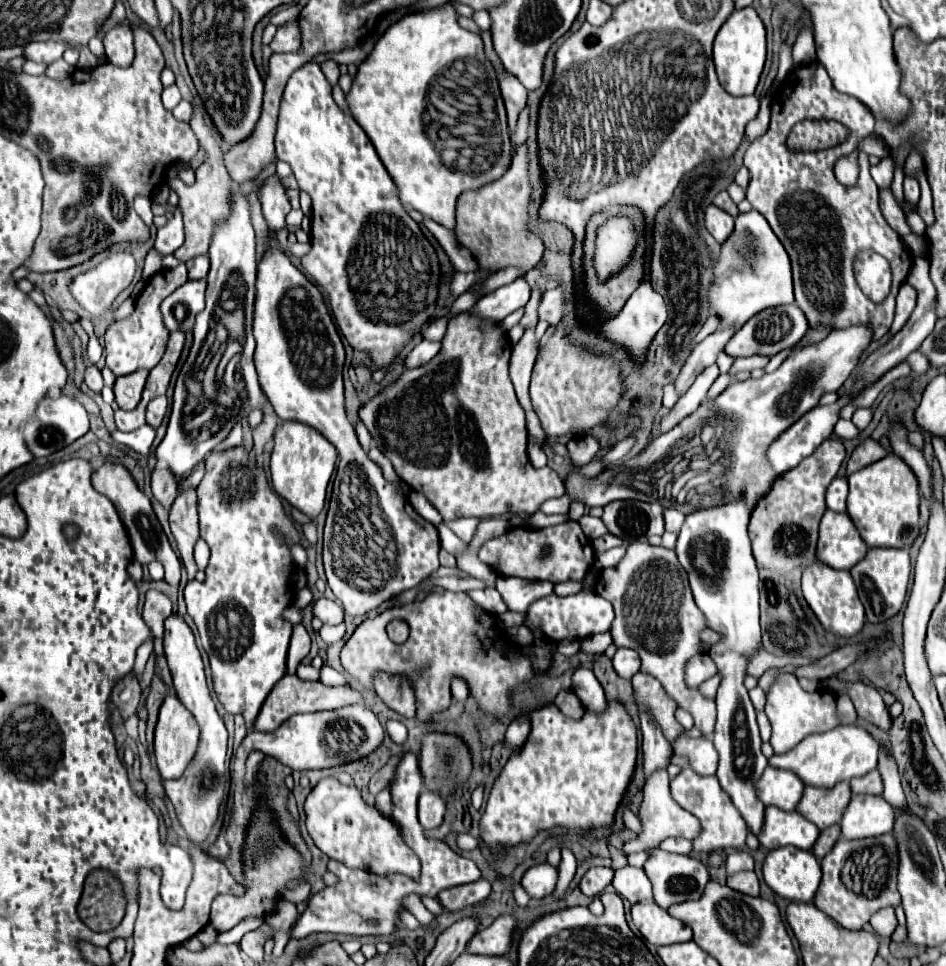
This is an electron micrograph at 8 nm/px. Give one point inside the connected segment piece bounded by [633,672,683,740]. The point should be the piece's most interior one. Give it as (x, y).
(650, 698)

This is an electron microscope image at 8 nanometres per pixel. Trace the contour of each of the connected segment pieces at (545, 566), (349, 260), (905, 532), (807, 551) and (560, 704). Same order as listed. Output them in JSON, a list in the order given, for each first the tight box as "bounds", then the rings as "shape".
[{"bounds":[477,520,595,584],"shape":[[[573,520],[557,526],[547,526],[543,530],[533,530],[523,526],[511,528],[503,536],[495,536],[487,540],[479,548],[477,556],[481,562],[491,566],[497,574],[519,576],[529,580],[549,580],[555,584],[567,580],[583,580],[587,570],[595,562],[591,540],[585,536],[581,526]]]},{"bounds":[275,62,441,372],"shape":[[[315,62],[295,70],[285,86],[275,150],[277,158],[291,166],[299,188],[313,200],[311,250],[301,258],[301,272],[327,296],[335,322],[349,346],[365,352],[377,368],[387,372],[397,362],[399,348],[411,342],[435,314],[441,282],[435,248],[399,202],[397,186],[363,128],[335,104],[331,86]]]},{"bounds":[847,454,919,548],"shape":[[[895,454],[853,472],[849,478],[847,514],[855,522],[867,546],[909,548],[919,534],[919,482],[913,470]]]},{"bounds":[749,438,847,574],"shape":[[[827,438],[799,466],[781,474],[771,484],[771,490],[757,502],[751,512],[749,538],[753,556],[759,568],[769,568],[779,574],[789,574],[795,568],[811,566],[817,560],[819,520],[825,514],[825,490],[837,476],[847,452],[839,438]]]},{"bounds":[557,690,585,718],"shape":[[[563,690],[563,692],[559,692],[557,694],[557,708],[565,714],[565,716],[569,716],[569,718],[581,718],[583,714],[585,714],[585,708],[583,708],[583,704],[581,704],[581,700],[571,692],[571,690]]]}]

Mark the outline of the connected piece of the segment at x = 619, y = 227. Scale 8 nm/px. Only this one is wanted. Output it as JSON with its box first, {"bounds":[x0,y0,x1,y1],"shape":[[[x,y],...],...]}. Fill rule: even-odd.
{"bounds":[593,218,637,282],"shape":[[[613,218],[599,228],[597,252],[595,252],[593,264],[601,282],[609,276],[609,270],[617,270],[623,266],[621,256],[623,254],[629,256],[635,242],[637,242],[637,236],[635,236],[633,224],[627,218]]]}

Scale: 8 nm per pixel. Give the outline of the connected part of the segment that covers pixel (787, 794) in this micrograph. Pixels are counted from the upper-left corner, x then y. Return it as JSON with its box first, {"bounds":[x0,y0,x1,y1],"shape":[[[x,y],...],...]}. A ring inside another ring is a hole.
{"bounds":[757,766,805,810],"shape":[[[769,766],[763,772],[761,780],[757,782],[757,788],[759,788],[757,796],[765,806],[795,810],[803,796],[805,784],[801,782],[801,778],[795,772]]]}

